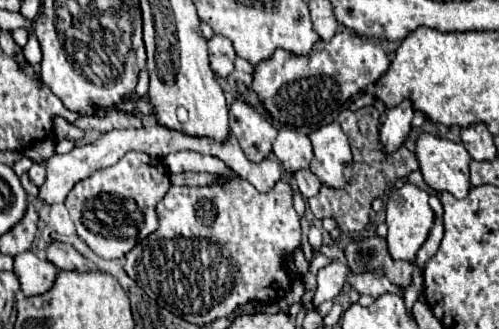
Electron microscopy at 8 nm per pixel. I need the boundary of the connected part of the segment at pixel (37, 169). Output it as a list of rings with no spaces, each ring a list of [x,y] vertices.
[[[34,163],[34,165],[30,167],[28,175],[30,175],[30,181],[40,187],[40,185],[44,183],[44,179],[46,179],[46,167],[44,167],[42,163]]]

